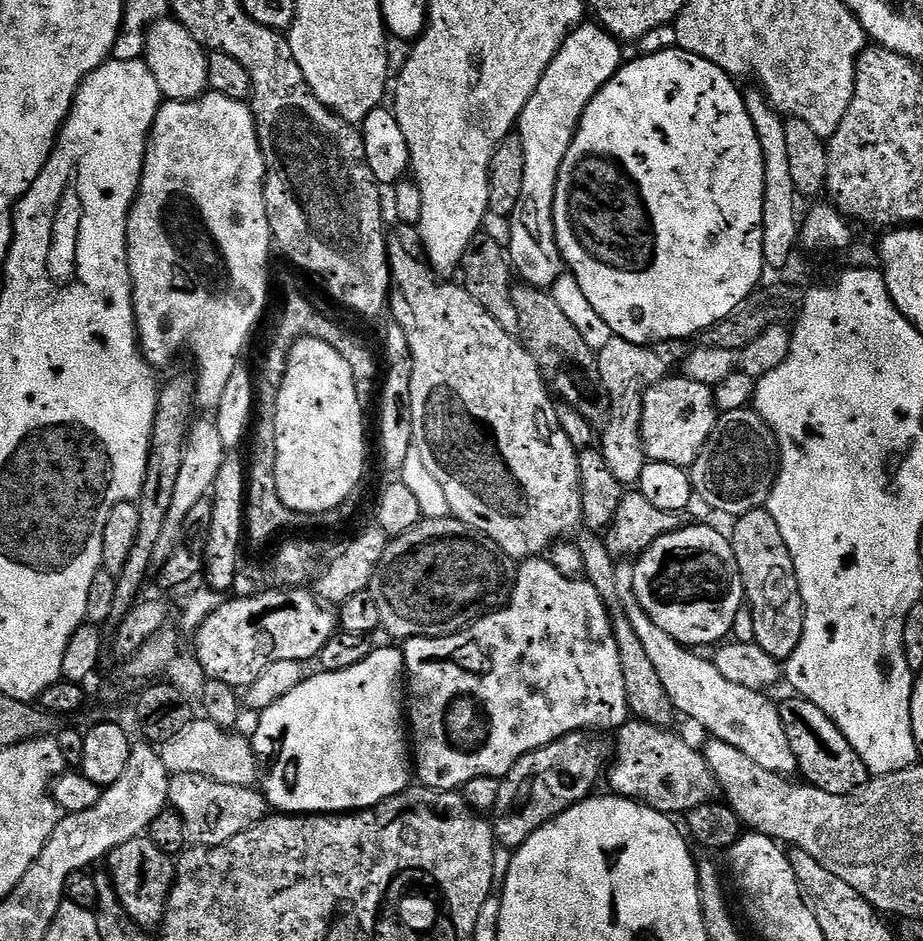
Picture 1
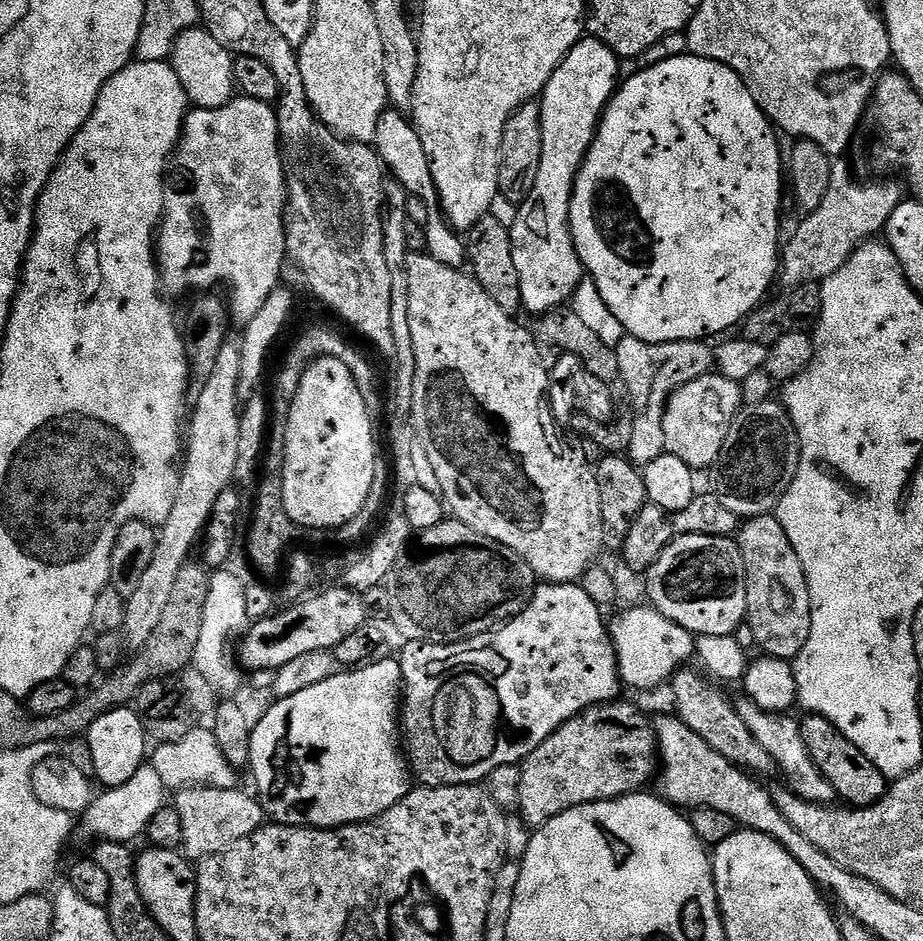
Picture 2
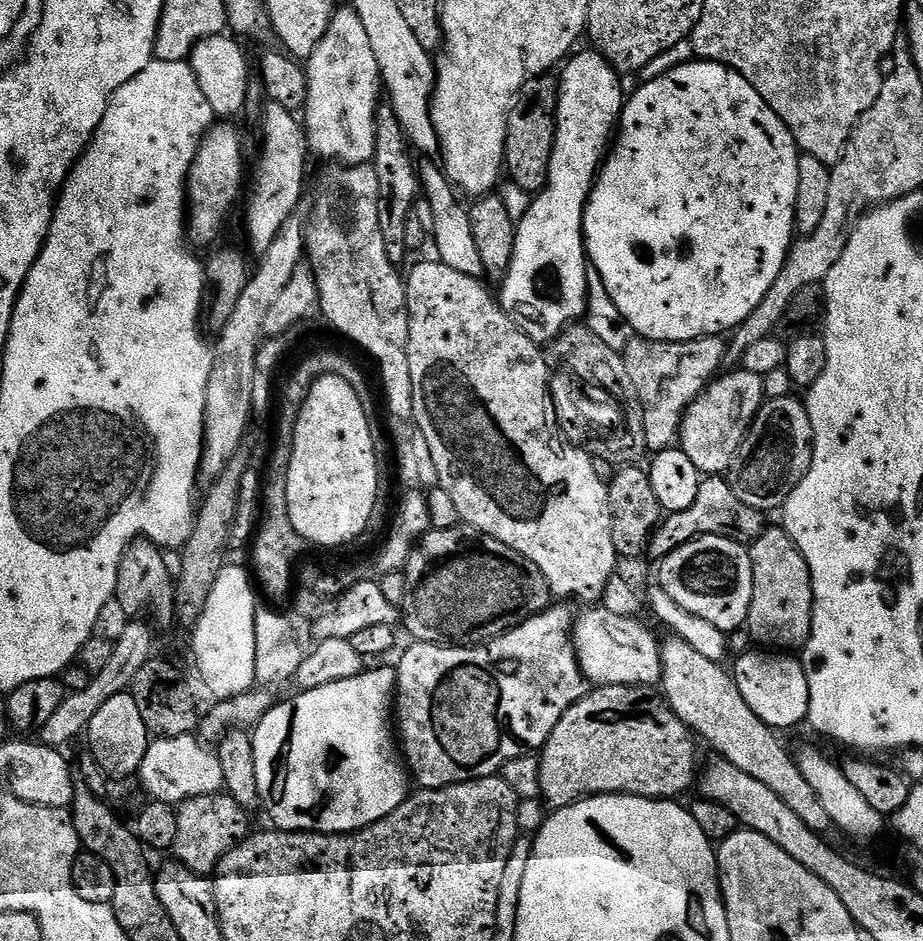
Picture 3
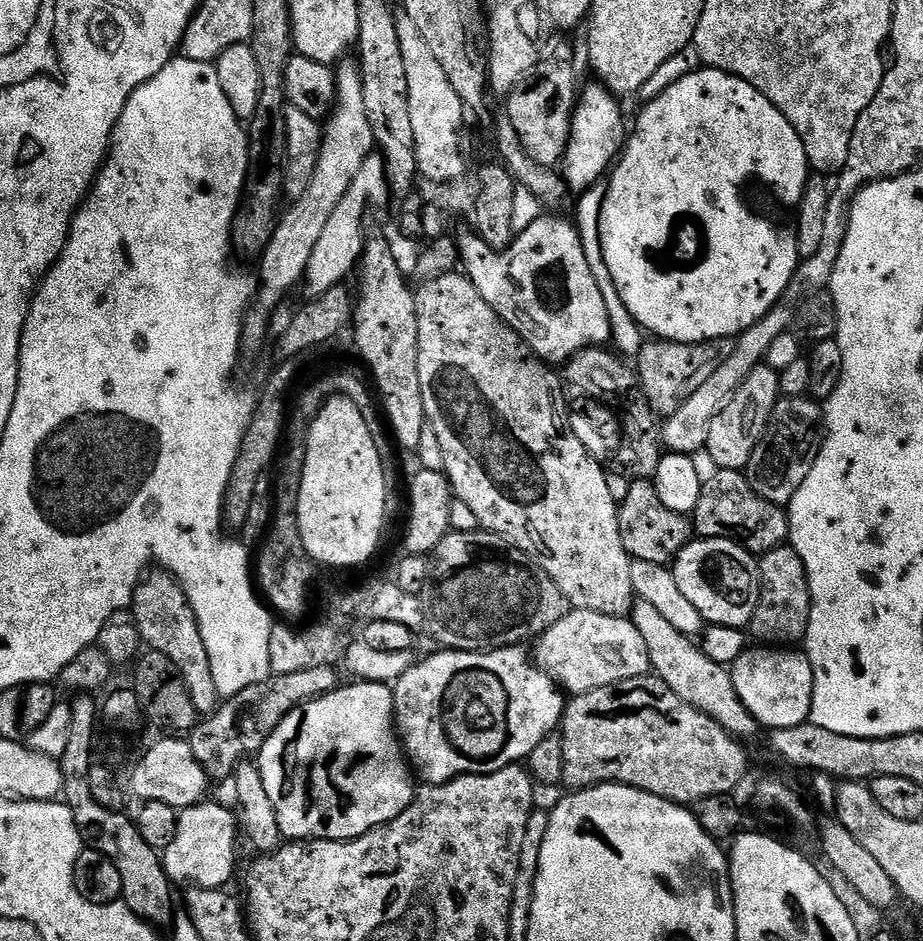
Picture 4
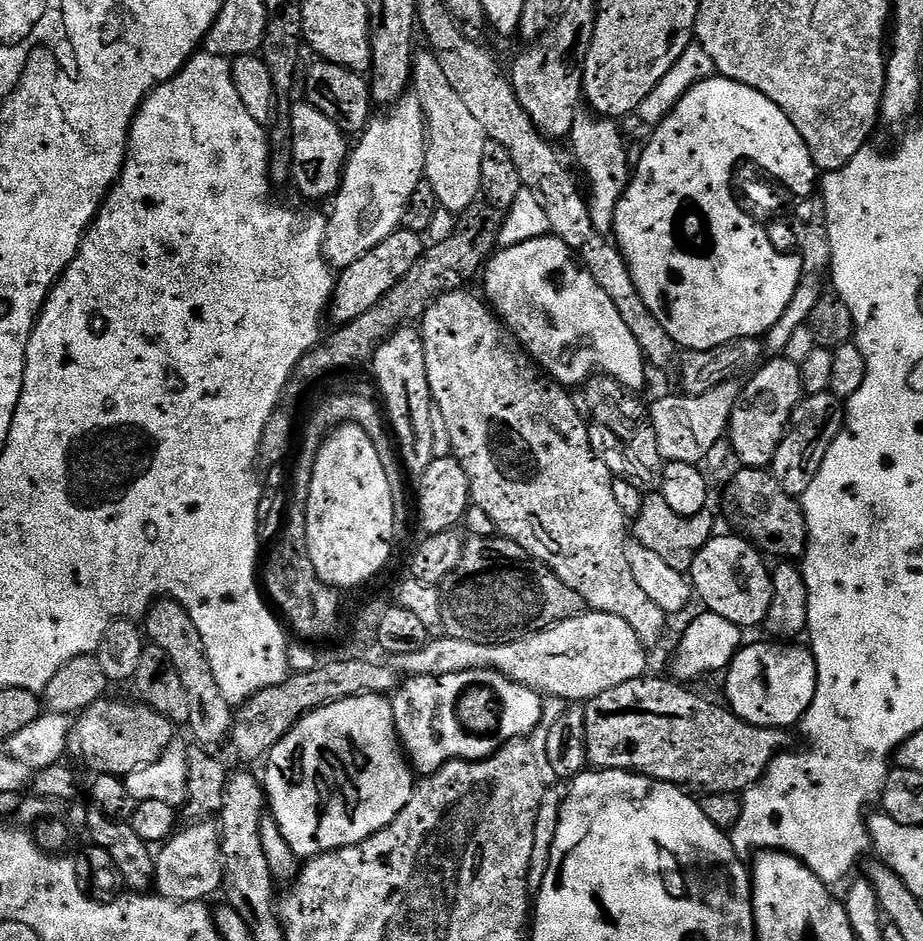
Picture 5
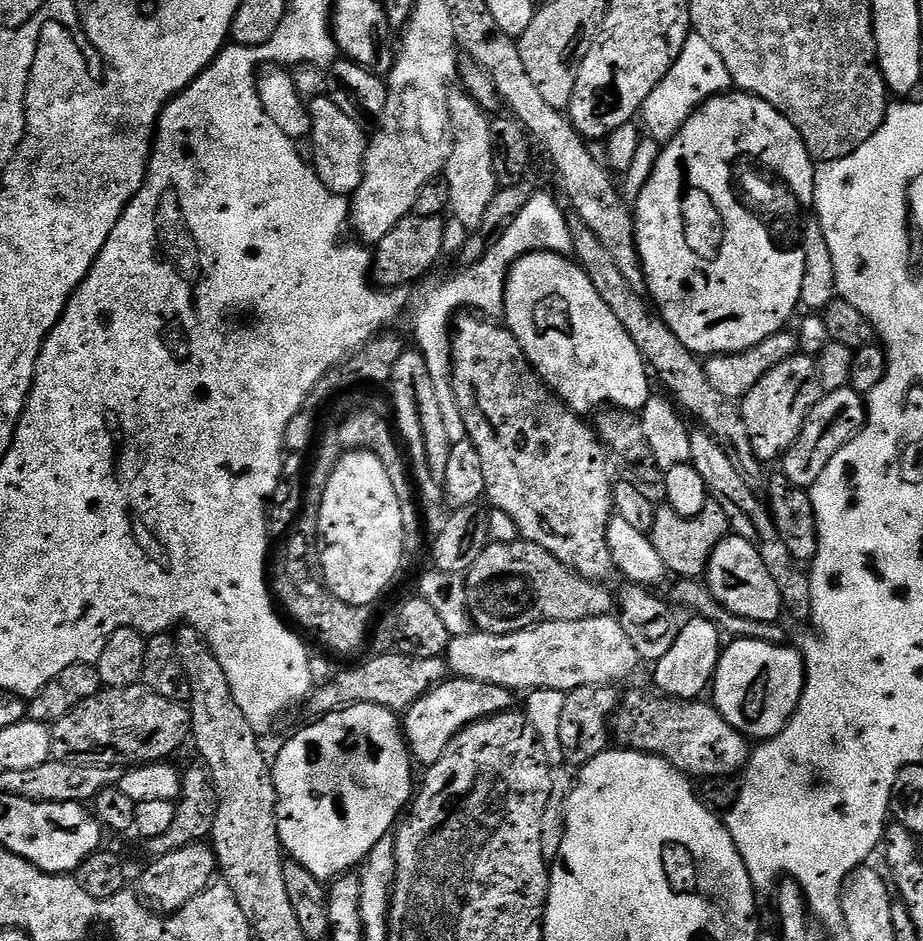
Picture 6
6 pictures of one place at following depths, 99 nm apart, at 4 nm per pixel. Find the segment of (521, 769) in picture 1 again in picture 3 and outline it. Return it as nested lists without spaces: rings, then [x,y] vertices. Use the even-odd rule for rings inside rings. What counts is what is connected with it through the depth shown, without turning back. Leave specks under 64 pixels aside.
[[[596,686],[589,691],[588,695],[582,697],[554,726],[554,734],[544,743],[540,758],[540,796],[549,804],[549,809],[565,808],[571,804],[576,804],[579,800],[586,800],[590,796],[641,796],[651,800],[676,800],[687,790],[695,785],[698,780],[698,764],[696,768],[696,744],[697,737],[689,730],[685,724],[672,713],[663,695],[652,686],[606,686],[605,688]]]

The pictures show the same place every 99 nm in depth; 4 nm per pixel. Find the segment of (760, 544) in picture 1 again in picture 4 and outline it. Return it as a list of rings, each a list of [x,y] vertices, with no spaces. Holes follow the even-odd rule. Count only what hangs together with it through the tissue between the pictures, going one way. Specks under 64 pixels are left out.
[[[791,546],[775,548],[759,557],[760,597],[754,610],[750,632],[757,636],[764,646],[796,646],[808,632],[812,595],[808,585],[806,566]]]

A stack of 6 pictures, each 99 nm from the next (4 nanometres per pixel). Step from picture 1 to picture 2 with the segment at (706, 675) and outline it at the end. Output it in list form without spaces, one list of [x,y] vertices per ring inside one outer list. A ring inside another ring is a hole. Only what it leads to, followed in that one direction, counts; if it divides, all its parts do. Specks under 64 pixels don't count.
[[[744,698],[738,704],[738,711],[742,722],[746,722],[746,730],[754,734],[754,742],[774,758],[779,775],[784,775],[783,783],[795,794],[811,804],[831,805],[837,799],[834,786],[822,778],[818,766],[814,766],[814,758],[806,750],[806,742],[802,742],[802,730],[800,720],[792,717],[792,714],[783,712],[763,712],[758,705],[751,700]]]

